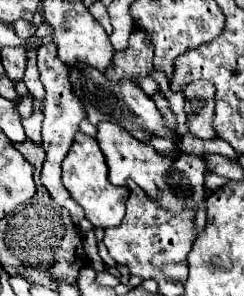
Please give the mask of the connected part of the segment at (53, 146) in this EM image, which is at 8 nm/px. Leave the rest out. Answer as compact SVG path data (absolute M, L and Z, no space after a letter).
M54 43L50 45L40 45L38 49L38 71L40 71L40 81L46 89L46 99L44 99L44 123L42 123L42 143L46 149L46 161L42 163L42 185L46 187L46 191L50 193L50 197L66 207L72 215L72 221L76 223L76 227L80 231L90 231L92 223L88 223L88 219L84 217L82 207L76 205L76 201L70 199L68 191L64 191L62 185L62 175L60 175L60 163L64 161L64 157L68 155L68 149L74 141L74 135L78 133L78 125L80 121L86 117L84 115L84 107L80 103L80 99L76 99L70 81L68 81L68 69L64 67L64 63L60 61L60 57L56 55L56 47Z

